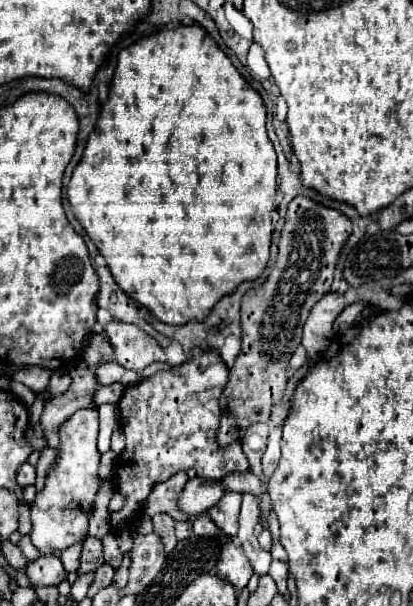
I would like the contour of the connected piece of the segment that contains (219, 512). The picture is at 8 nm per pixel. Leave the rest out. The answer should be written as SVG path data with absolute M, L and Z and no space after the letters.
M224 492L224 496L220 498L220 504L216 504L216 508L210 508L208 516L214 520L214 524L222 532L236 536L236 532L238 532L238 512L240 512L240 494Z

